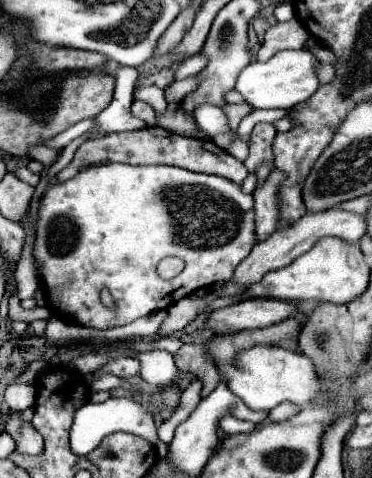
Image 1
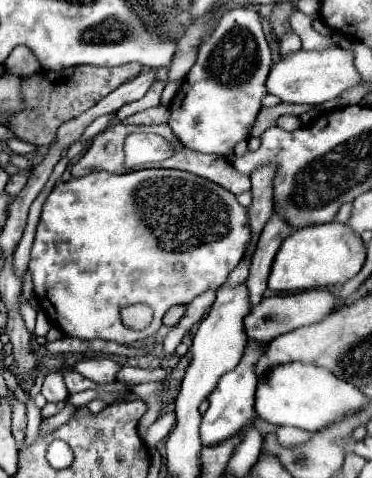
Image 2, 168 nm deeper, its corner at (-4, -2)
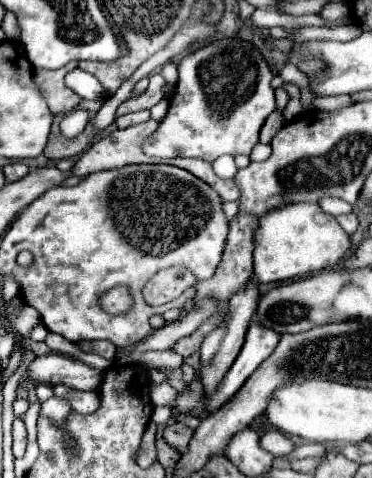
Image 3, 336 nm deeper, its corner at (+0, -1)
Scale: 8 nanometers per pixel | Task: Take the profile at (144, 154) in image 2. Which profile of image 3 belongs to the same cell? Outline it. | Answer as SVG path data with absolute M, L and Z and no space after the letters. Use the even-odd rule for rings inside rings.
M214 42L206 48L200 48L188 54L178 64L178 72L180 72L180 80L178 80L174 96L170 98L168 114L160 122L158 130L150 138L146 138L142 146L144 152L150 156L160 156L160 158L190 156L190 158L202 158L206 162L214 162L222 154L250 156L252 148L258 144L258 134L262 124L276 110L274 90L270 86L272 72L266 60L260 56L260 52L252 44Z

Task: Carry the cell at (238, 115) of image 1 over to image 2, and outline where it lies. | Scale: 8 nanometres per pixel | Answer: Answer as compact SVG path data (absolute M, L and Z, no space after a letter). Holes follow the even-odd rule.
M282 103L274 105L274 107L262 107L256 115L256 121L254 121L250 133L254 137L260 137L260 133L266 131L268 127L272 127L278 117L282 117L282 115L300 115L300 113L310 111L310 109L314 109L314 107L308 107L308 105L282 105Z

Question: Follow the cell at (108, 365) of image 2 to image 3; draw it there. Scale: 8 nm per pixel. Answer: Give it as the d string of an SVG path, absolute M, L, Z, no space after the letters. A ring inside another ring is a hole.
M48 354L48 356L38 356L34 358L26 374L34 382L44 382L44 384L64 384L76 390L96 390L100 386L102 372L96 368L90 368L70 356L62 354Z

